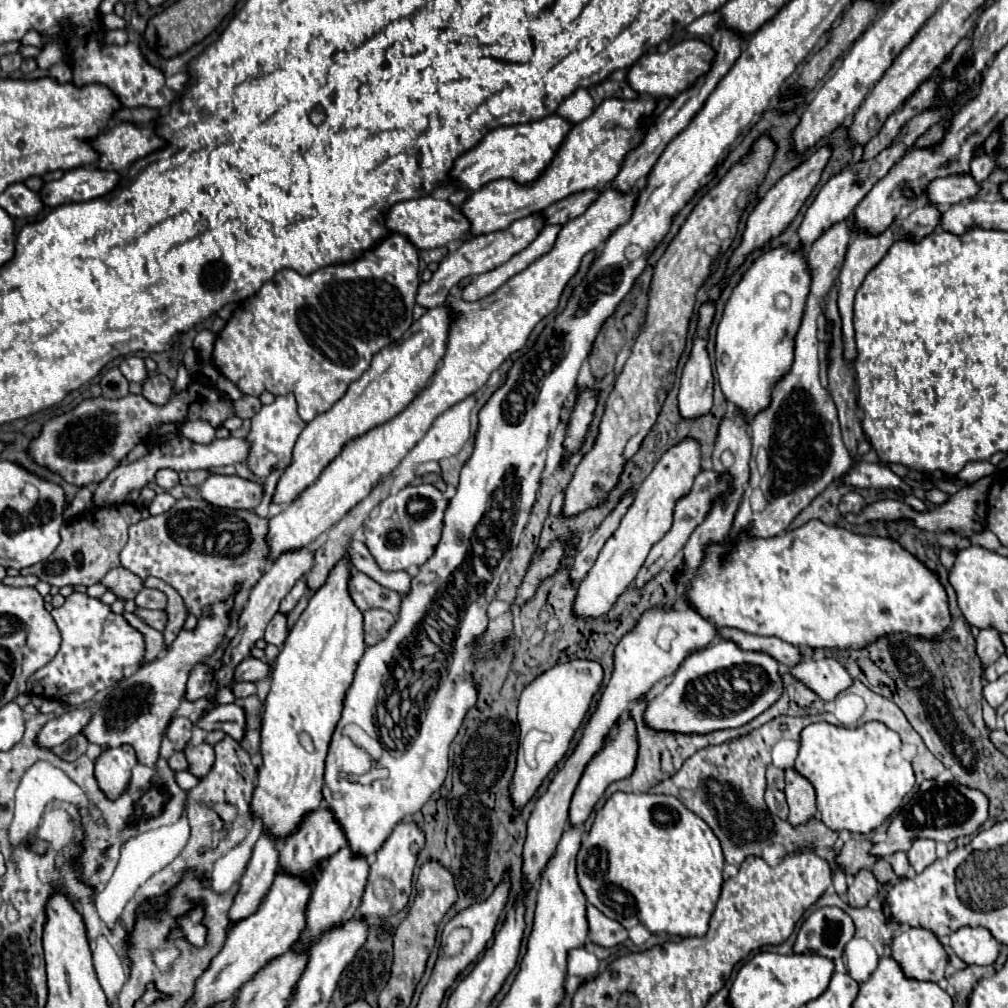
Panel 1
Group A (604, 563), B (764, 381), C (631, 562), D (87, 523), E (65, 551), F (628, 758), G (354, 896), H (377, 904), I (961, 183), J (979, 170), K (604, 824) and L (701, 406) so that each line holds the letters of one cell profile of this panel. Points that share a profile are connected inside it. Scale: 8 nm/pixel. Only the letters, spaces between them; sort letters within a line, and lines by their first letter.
A C
B
D E
F
G
H
I
J
K
L

